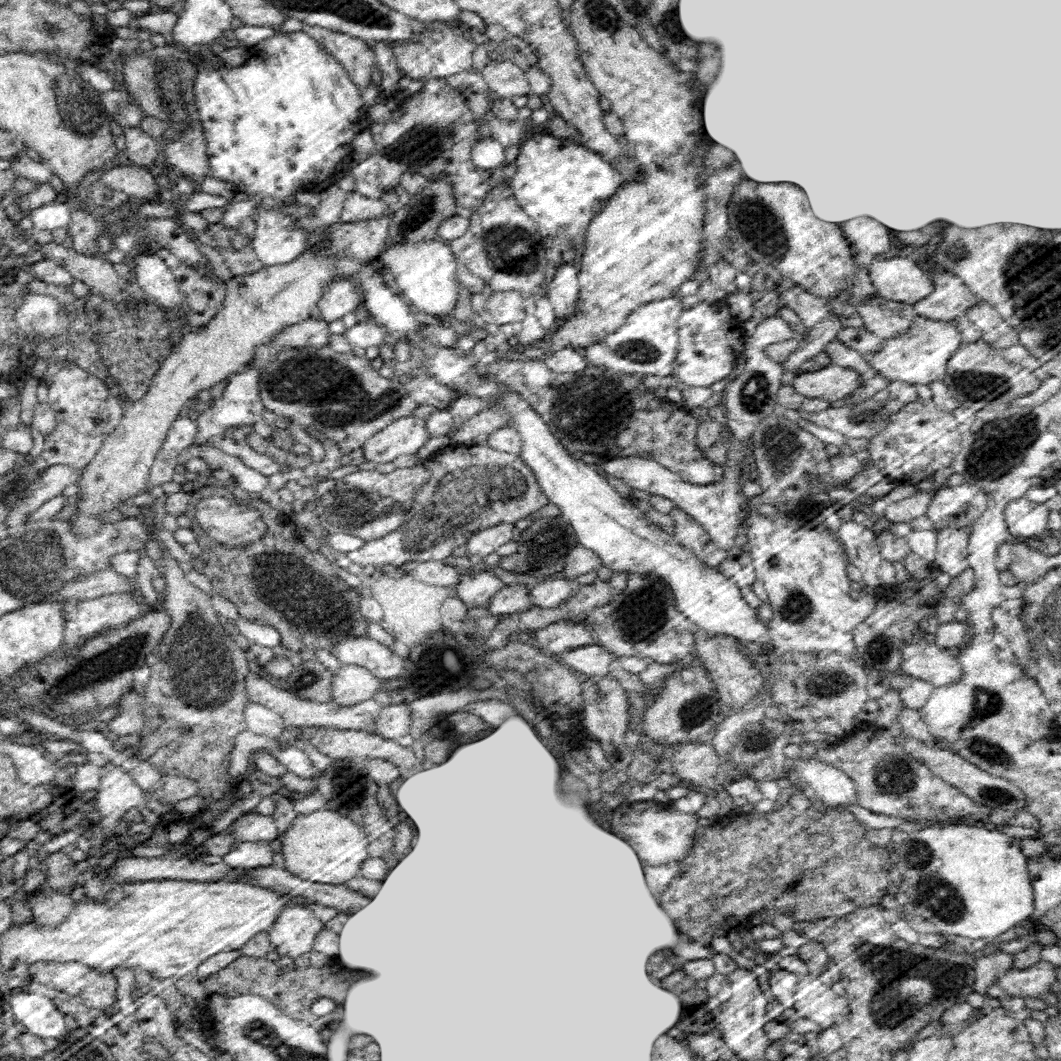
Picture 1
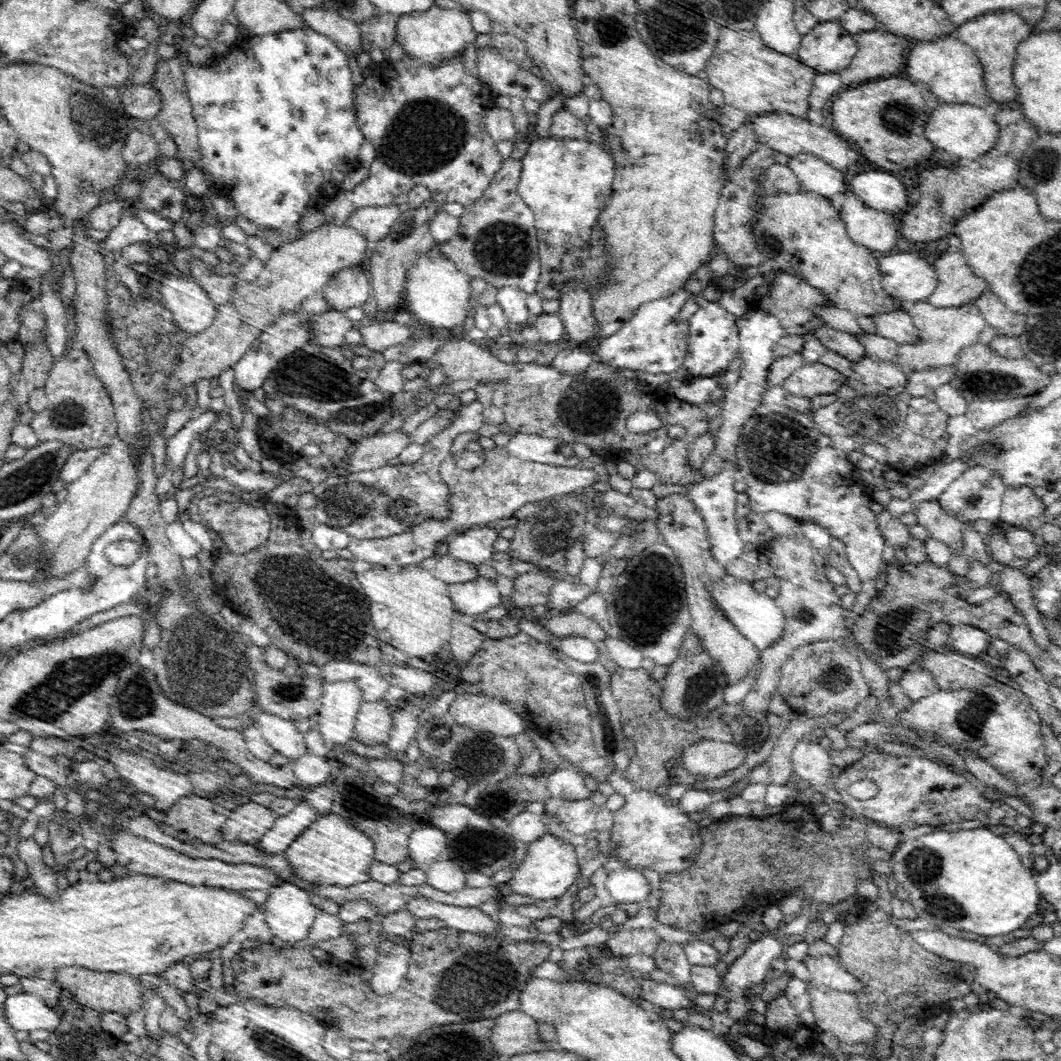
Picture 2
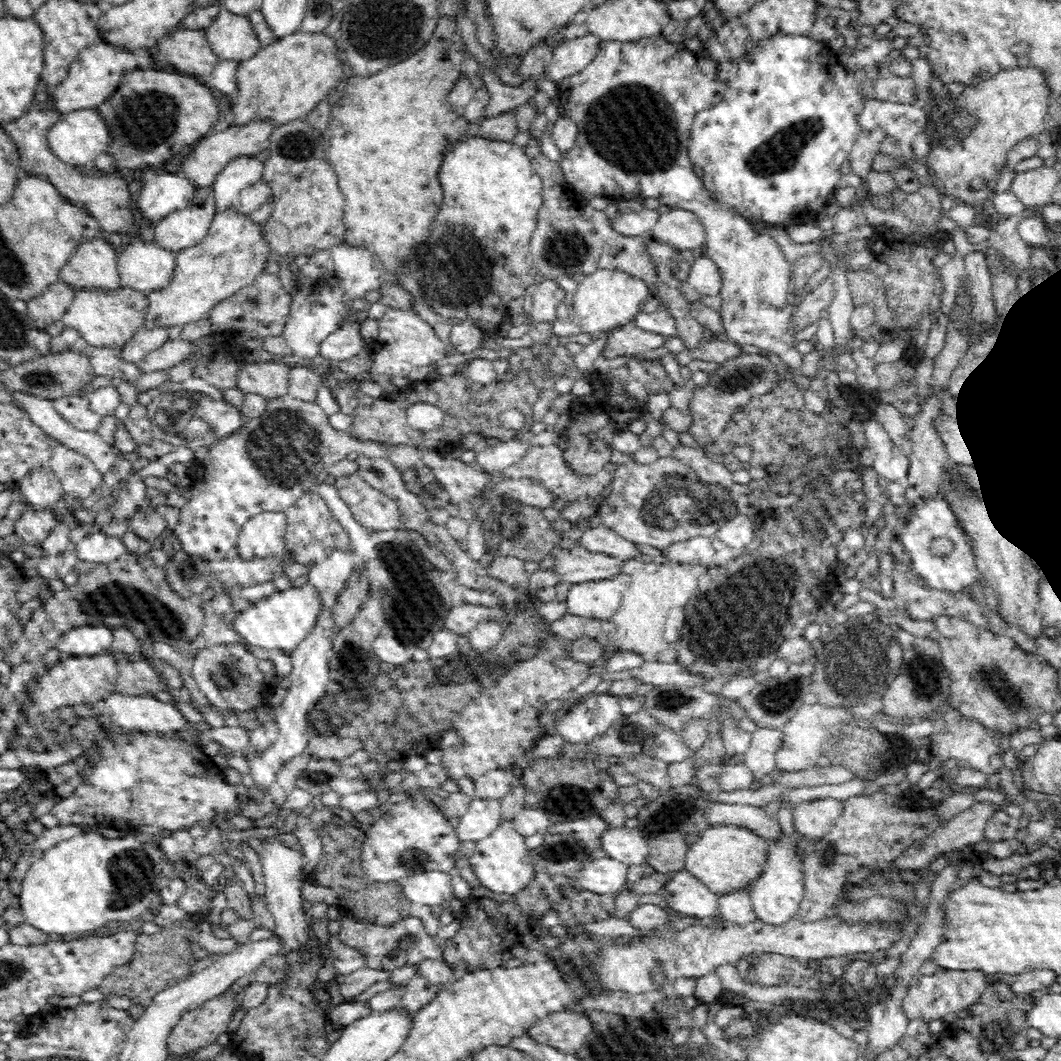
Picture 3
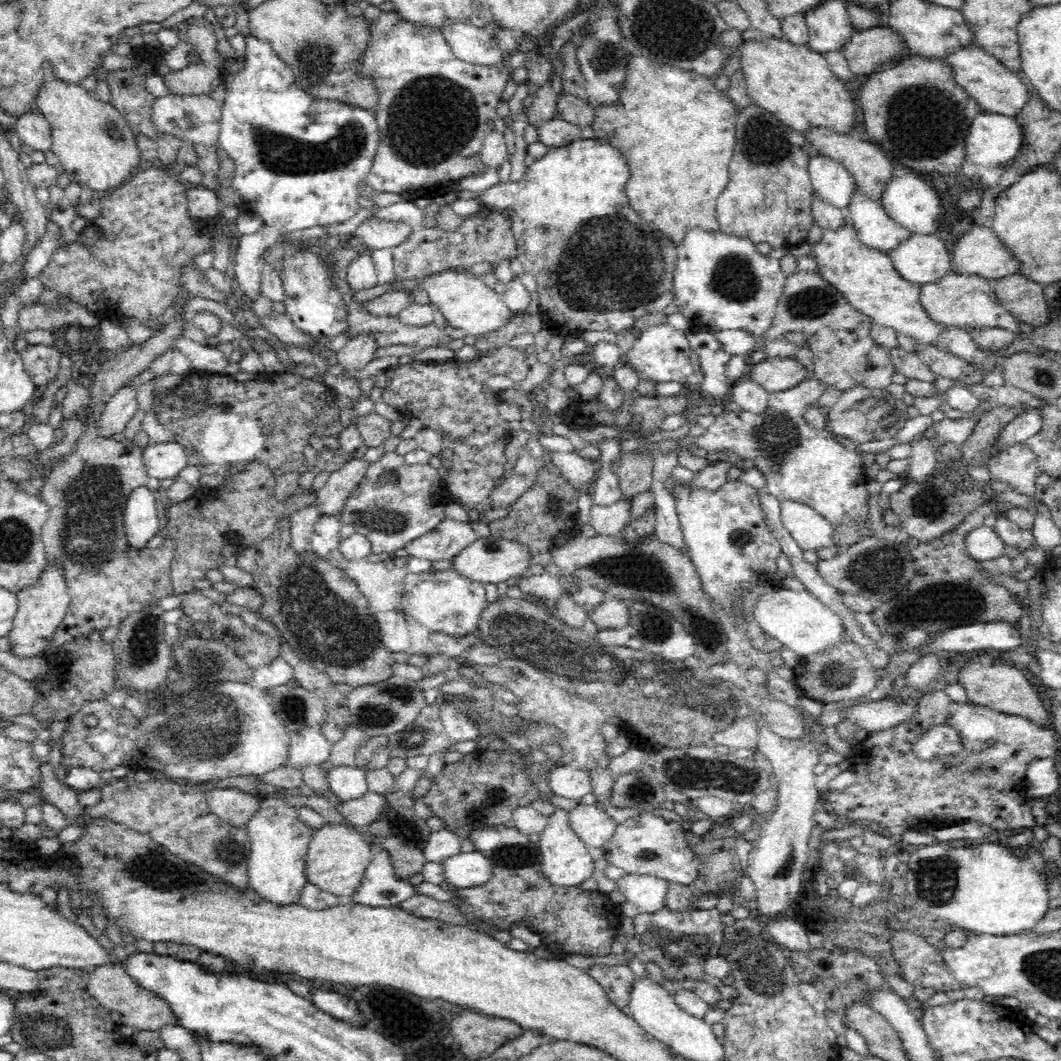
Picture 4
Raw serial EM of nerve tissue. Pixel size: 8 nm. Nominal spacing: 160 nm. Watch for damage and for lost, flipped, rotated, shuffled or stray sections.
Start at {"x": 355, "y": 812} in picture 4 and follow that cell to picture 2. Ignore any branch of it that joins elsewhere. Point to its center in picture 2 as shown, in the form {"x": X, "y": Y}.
{"x": 287, "y": 828}

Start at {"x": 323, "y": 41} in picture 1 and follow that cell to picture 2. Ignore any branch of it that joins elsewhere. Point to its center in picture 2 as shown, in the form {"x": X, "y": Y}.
{"x": 346, "y": 34}

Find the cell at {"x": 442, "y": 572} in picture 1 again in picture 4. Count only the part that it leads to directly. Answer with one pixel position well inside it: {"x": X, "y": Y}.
{"x": 493, "y": 560}

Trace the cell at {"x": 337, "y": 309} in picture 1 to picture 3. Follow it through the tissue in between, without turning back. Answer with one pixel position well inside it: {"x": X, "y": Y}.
{"x": 703, "y": 277}

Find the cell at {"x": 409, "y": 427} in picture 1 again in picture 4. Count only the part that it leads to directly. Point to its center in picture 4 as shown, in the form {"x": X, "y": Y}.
{"x": 342, "y": 484}

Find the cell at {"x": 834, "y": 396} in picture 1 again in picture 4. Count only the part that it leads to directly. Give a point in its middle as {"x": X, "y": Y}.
{"x": 774, "y": 375}

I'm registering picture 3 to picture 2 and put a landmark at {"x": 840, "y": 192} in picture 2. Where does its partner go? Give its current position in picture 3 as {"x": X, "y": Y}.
{"x": 220, "y": 192}

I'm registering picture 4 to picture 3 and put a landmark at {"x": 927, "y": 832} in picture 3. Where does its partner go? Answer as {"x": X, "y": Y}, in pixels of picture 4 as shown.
{"x": 133, "y": 832}

